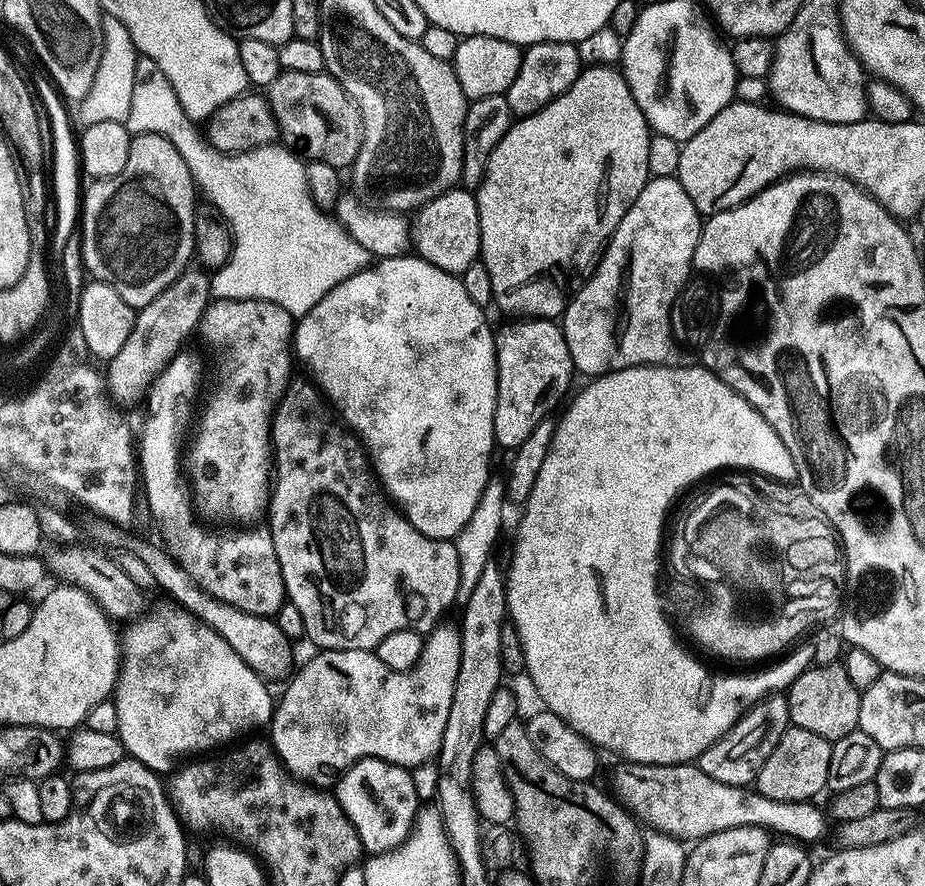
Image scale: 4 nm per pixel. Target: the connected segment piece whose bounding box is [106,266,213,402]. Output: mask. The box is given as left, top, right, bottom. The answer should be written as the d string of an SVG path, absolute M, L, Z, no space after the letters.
M189 266L154 302L137 311L130 338L106 364L106 380L117 401L136 400L139 396L141 399L156 375L187 345L184 343L191 338L192 331L201 327L204 311L212 299L212 276L203 267Z

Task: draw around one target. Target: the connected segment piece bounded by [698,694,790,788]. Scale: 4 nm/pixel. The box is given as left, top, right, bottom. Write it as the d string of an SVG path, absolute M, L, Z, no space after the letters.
M769 694L749 708L730 731L718 738L714 746L710 746L701 755L698 767L702 774L710 774L714 782L722 782L726 786L752 786L756 776L762 770L762 762L770 758L770 750L778 746L778 738L790 727L788 719L788 698L784 694Z

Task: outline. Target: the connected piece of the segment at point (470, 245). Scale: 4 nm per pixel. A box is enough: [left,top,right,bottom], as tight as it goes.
[410,186,480,274]

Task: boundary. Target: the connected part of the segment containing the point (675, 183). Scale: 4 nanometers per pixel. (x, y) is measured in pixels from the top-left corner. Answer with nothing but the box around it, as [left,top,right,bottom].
[562,176,702,377]

